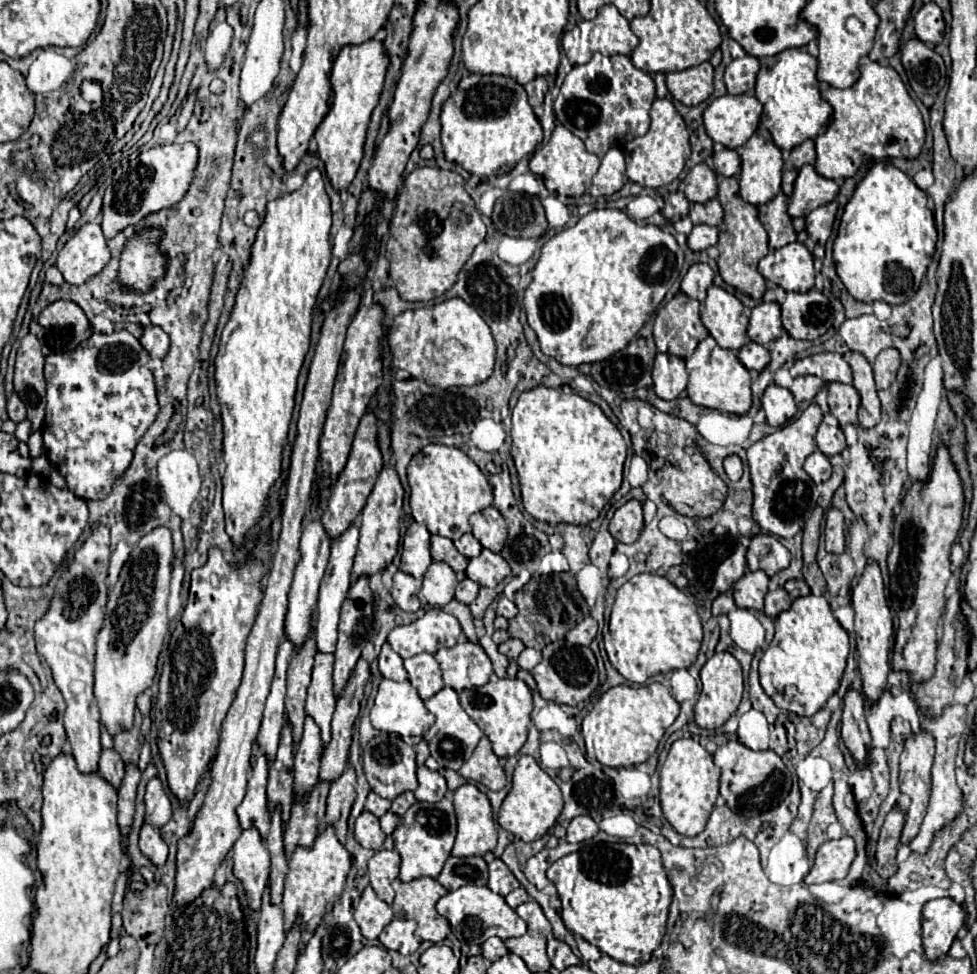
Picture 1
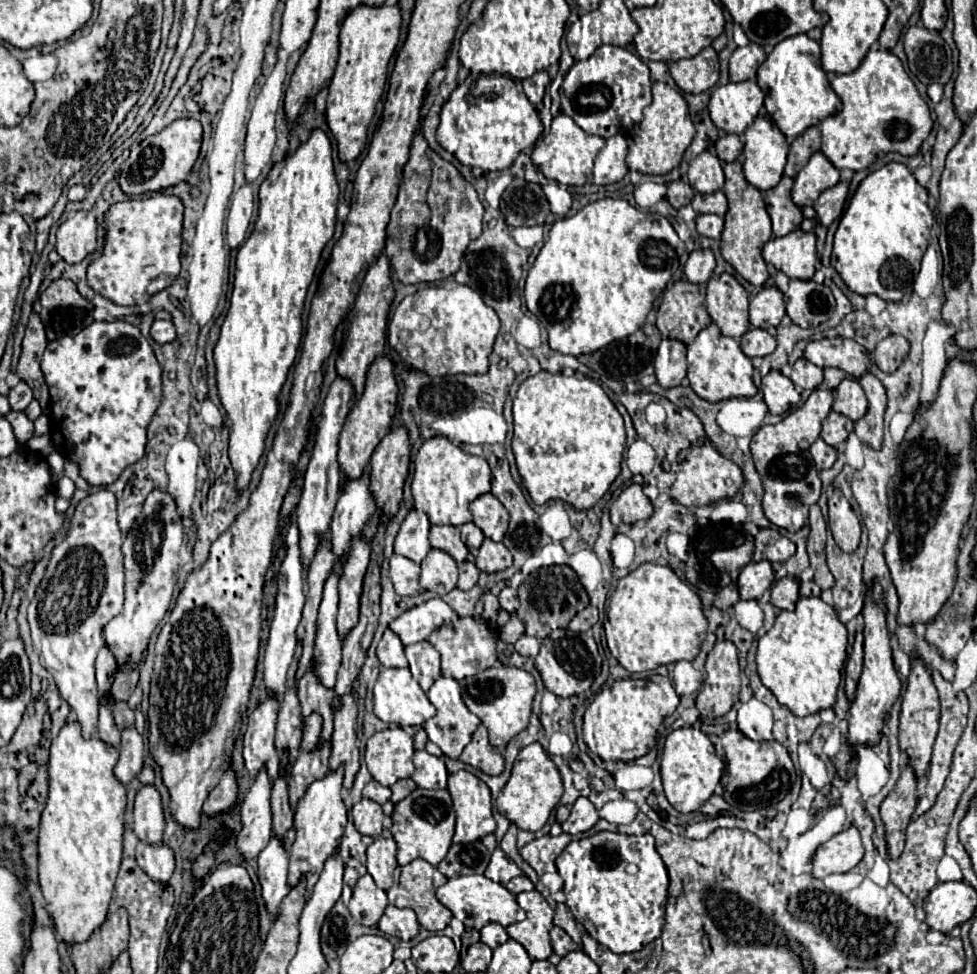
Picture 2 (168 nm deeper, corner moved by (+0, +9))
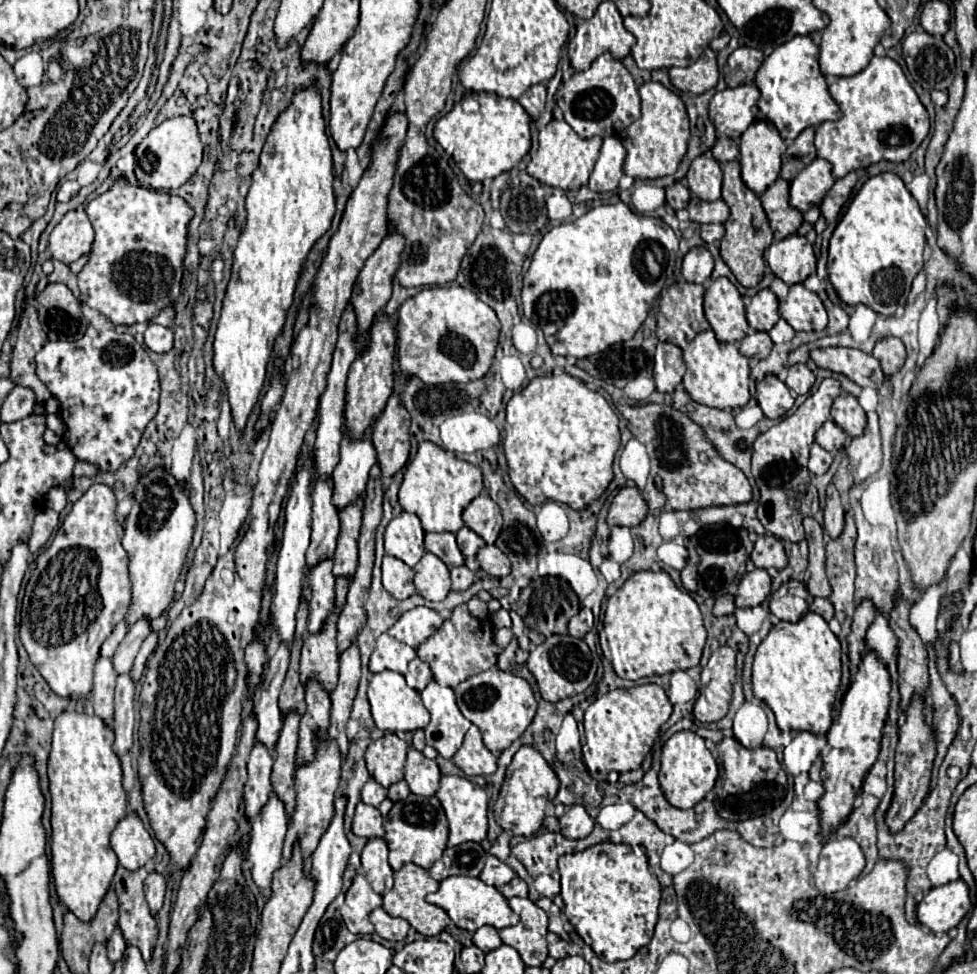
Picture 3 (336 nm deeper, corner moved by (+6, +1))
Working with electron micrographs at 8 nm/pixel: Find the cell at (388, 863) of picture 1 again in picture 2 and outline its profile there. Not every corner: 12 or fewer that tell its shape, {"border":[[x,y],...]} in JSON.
{"border":[[377,837],[367,847],[367,871],[381,889],[391,889],[397,845]]}

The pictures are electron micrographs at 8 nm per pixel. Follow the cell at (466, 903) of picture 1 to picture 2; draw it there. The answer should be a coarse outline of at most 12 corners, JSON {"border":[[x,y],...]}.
{"border":[[485,875],[451,877],[437,899],[465,927],[523,921],[515,895]]}

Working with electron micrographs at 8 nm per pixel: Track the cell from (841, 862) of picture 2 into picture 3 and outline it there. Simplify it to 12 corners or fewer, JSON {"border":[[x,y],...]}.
{"border":[[851,837],[831,839],[813,873],[823,893],[859,877],[865,855]]}

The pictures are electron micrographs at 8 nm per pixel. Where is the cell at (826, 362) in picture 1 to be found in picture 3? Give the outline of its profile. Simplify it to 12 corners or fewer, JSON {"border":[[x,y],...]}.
{"border":[[813,349],[813,365],[879,389],[879,361],[859,349]]}

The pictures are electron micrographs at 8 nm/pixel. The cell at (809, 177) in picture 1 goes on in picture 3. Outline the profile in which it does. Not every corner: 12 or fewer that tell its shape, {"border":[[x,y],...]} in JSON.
{"border":[[815,159],[791,181],[791,207],[805,213],[833,183],[831,165]]}

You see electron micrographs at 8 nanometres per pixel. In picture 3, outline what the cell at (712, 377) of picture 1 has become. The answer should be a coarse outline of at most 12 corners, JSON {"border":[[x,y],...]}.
{"border":[[701,331],[685,351],[683,387],[715,409],[749,403],[749,363]]}

